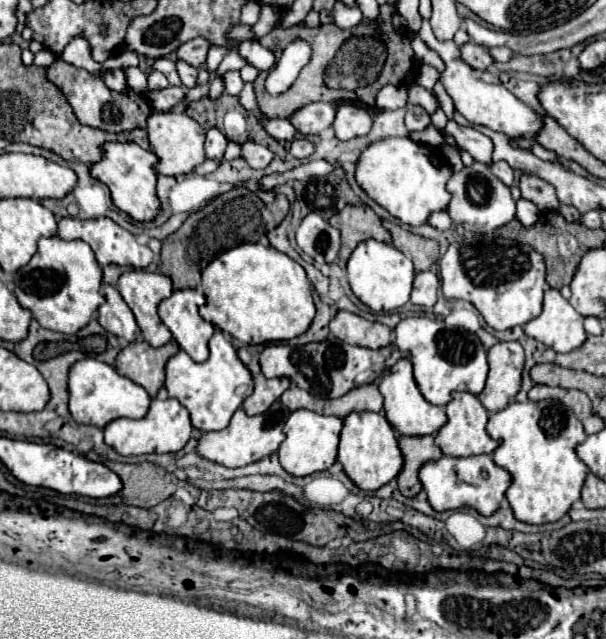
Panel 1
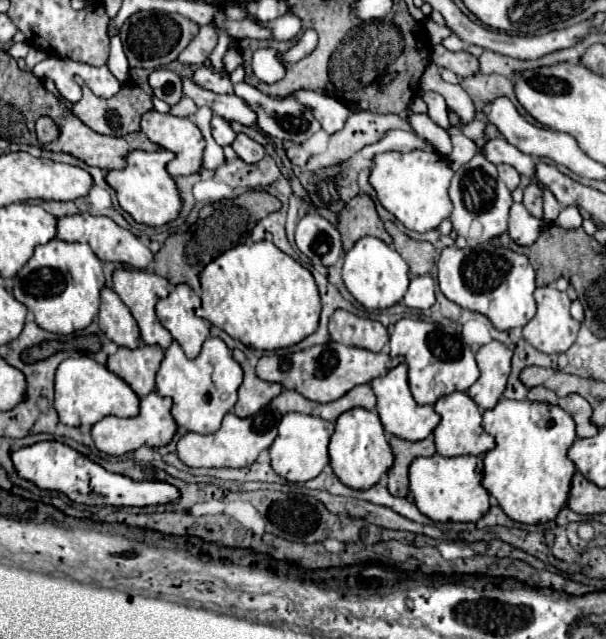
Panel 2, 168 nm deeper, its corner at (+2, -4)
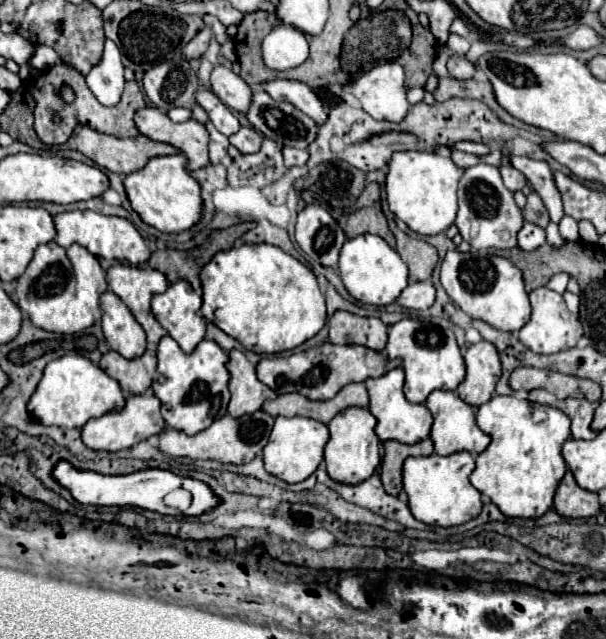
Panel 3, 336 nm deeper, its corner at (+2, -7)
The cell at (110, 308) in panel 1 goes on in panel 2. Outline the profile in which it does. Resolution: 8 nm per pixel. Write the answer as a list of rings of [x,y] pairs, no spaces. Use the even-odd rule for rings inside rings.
[[[101,289],[99,307],[99,327],[101,331],[119,347],[137,349],[139,347],[139,327],[129,311],[129,307],[119,299],[113,289]]]

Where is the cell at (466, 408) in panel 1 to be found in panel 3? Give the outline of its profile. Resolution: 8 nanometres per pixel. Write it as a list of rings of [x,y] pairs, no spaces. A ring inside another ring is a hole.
[[[435,390],[427,396],[425,406],[431,410],[433,414],[433,426],[431,426],[431,440],[435,444],[435,454],[441,456],[449,456],[455,452],[463,452],[467,450],[469,454],[479,454],[483,452],[491,438],[487,434],[483,434],[483,430],[479,430],[479,426],[475,424],[475,410],[465,404],[457,392],[445,392],[445,390]]]

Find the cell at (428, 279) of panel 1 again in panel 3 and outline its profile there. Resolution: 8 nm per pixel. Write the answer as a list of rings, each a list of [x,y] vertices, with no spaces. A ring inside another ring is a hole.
[[[429,280],[413,282],[401,292],[397,302],[407,310],[427,310],[435,302],[435,288]]]

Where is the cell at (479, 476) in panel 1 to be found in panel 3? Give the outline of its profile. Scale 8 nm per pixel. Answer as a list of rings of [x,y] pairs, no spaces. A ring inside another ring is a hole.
[[[455,452],[449,456],[431,454],[431,456],[407,458],[403,464],[403,490],[407,494],[407,504],[409,504],[411,514],[415,514],[419,522],[431,524],[431,526],[457,526],[457,524],[465,524],[473,520],[481,512],[481,506],[483,506],[479,490],[473,488],[473,484],[469,482],[469,474],[473,472],[473,468],[475,468],[475,458],[469,452]]]

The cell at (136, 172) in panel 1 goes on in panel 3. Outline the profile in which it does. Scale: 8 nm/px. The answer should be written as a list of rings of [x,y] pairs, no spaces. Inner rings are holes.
[[[183,154],[157,156],[143,170],[127,174],[123,182],[133,210],[141,216],[143,222],[151,224],[161,232],[181,234],[201,220],[203,212],[203,198],[199,194],[201,186],[187,170],[187,158]]]

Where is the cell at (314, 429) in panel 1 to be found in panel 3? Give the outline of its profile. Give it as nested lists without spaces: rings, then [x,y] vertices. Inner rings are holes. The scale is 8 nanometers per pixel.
[[[277,416],[271,436],[269,436],[269,442],[263,448],[265,470],[289,484],[303,482],[321,464],[323,448],[327,444],[327,440],[329,440],[329,430],[323,422],[315,422],[313,418],[303,418],[303,416],[293,416],[293,418]]]

